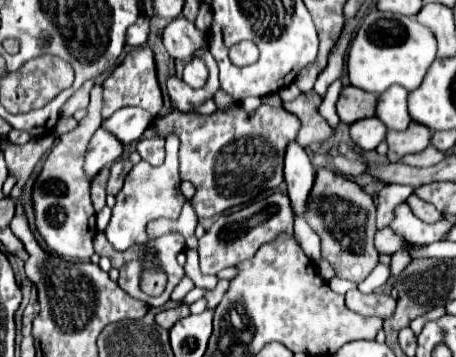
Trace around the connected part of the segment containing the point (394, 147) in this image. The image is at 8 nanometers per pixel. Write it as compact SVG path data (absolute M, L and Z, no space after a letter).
M412 122L410 128L404 132L388 132L386 142L388 142L388 160L398 162L408 154L422 152L432 140L432 130L424 124Z

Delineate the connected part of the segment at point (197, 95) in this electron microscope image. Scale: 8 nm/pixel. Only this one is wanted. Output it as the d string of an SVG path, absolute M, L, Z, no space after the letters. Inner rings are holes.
M203 46L194 53L194 56L204 58L208 67L209 78L203 88L192 89L190 86L186 86L182 80L178 80L176 76L172 76L172 74L166 80L166 88L168 88L168 94L170 94L172 102L174 102L174 108L184 110L184 112L192 112L198 104L212 98L214 92L220 87L219 69L209 50Z

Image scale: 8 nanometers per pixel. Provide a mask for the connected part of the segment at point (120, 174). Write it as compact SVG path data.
M116 160L110 168L110 176L108 176L108 182L106 182L106 192L112 194L112 196L118 196L118 192L122 190L122 184L124 184L124 178L126 174L130 172L132 164L128 160Z

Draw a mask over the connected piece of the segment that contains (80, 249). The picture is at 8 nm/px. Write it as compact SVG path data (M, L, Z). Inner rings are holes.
M96 84L90 92L88 116L80 126L64 134L58 144L50 150L44 168L34 186L34 214L36 228L44 242L64 260L82 262L92 256L92 240L96 236L96 212L90 202L90 178L84 172L84 154L90 142L92 132L100 126L100 106L102 106L102 84ZM60 182L60 184L58 184Z

